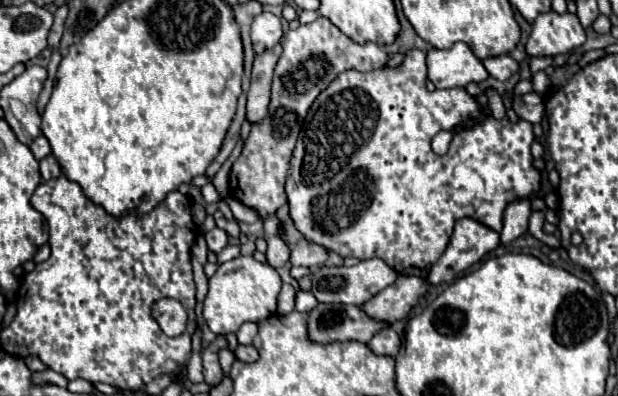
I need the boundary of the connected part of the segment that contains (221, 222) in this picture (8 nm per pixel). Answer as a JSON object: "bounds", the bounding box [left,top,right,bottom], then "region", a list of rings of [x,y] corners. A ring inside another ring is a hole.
{"bounds":[214,211,240,237],"region":[[[214,211],[214,221],[216,221],[216,225],[218,225],[220,229],[224,229],[228,235],[232,235],[232,237],[238,237],[238,235],[240,235],[238,223],[236,223],[236,221],[226,221],[224,215],[222,215],[222,211]]]}

